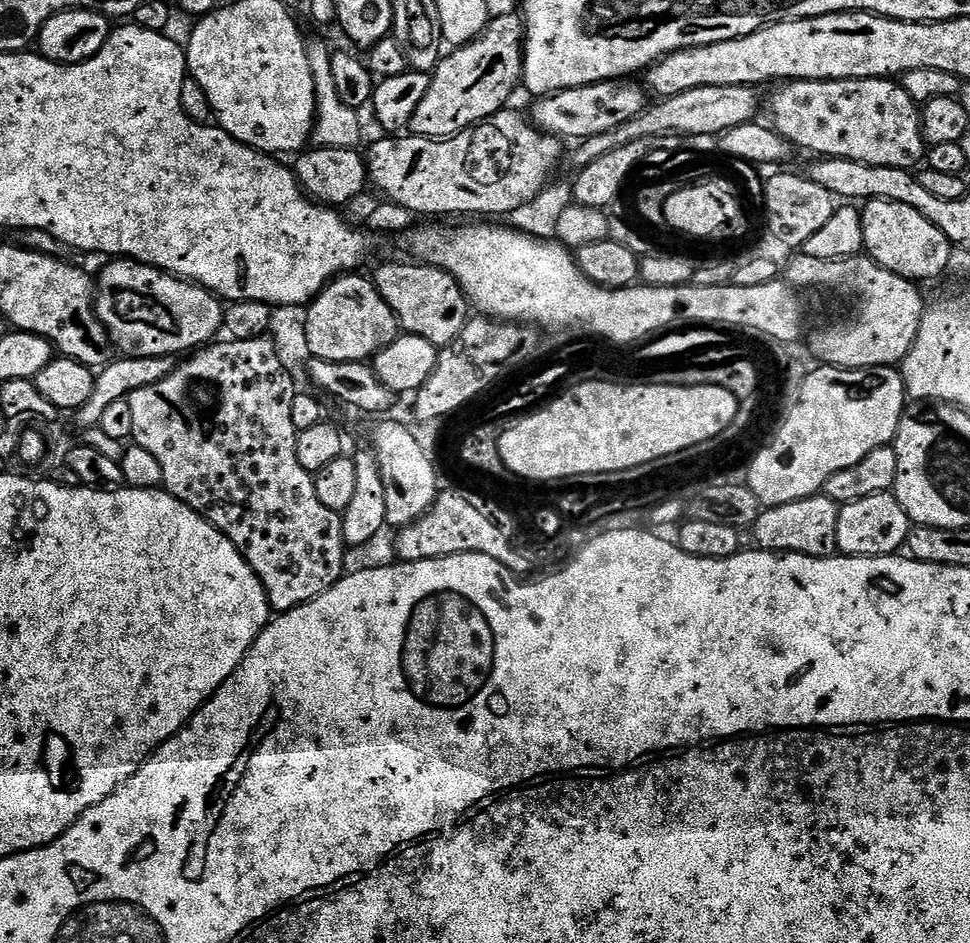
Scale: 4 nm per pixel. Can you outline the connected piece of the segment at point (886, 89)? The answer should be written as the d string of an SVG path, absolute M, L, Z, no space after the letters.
M881 78L879 80L794 80L783 85L784 88L772 101L767 101L766 117L767 123L778 134L782 134L791 141L797 148L805 148L808 152L816 152L817 157L827 158L846 158L854 162L866 162L870 166L894 166L895 168L915 169L915 164L925 159L926 141L924 138L924 125L922 123L922 112L915 100L910 98L910 94L906 94L903 83L897 82L892 78Z

